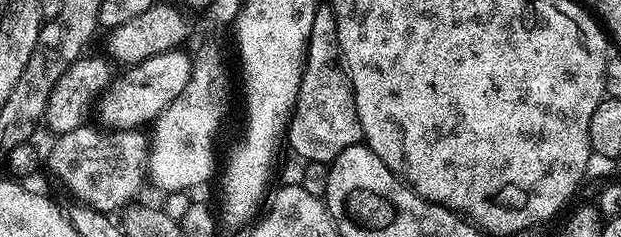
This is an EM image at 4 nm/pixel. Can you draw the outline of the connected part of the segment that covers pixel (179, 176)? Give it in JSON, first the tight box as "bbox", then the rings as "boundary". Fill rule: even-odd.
{"bbox":[147,42,230,194],"boundary":[[[205,42],[202,46],[200,46],[200,50],[196,53],[193,53],[192,63],[190,66],[190,81],[188,82],[188,86],[184,86],[184,90],[180,94],[180,98],[174,98],[172,102],[169,103],[169,106],[165,108],[161,112],[160,115],[152,122],[150,130],[152,130],[152,134],[150,133],[150,139],[148,142],[148,161],[147,161],[147,175],[149,183],[153,183],[158,189],[162,190],[164,194],[169,194],[171,192],[186,192],[187,190],[191,190],[190,188],[194,188],[197,184],[202,184],[206,179],[209,178],[210,175],[215,175],[216,172],[216,164],[214,168],[214,138],[217,136],[218,126],[221,124],[222,119],[226,116],[226,95],[230,92],[230,88],[226,85],[226,70],[222,66],[222,60],[218,57],[218,48],[216,45],[212,44],[212,42]]]}

